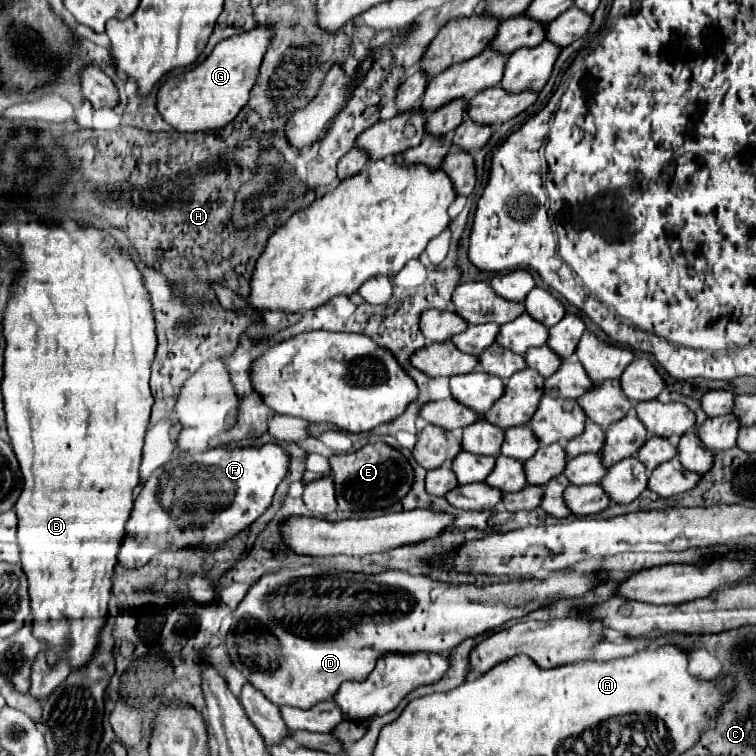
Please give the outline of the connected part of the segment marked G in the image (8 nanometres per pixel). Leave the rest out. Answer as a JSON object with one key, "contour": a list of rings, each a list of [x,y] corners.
{"contour":[[[265,23],[217,43],[201,65],[179,75],[179,85],[175,85],[175,89],[167,83],[159,89],[157,107],[163,119],[175,131],[207,131],[231,123],[249,101],[249,93],[257,83],[259,67],[273,35],[273,23]]]}

